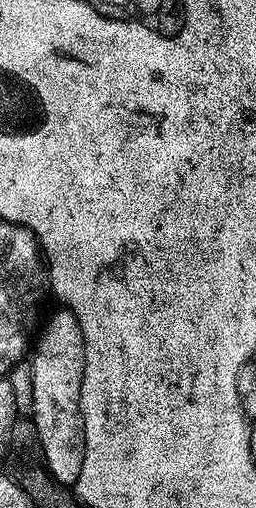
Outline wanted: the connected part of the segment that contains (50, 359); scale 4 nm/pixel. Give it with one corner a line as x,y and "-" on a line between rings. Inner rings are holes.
59,307
48,319
37,341
38,337
29,357
33,371
33,411
29,417
37,427
49,471
62,485
71,487
81,475
81,463
85,459
85,427
81,415
85,343
77,319
66,307

